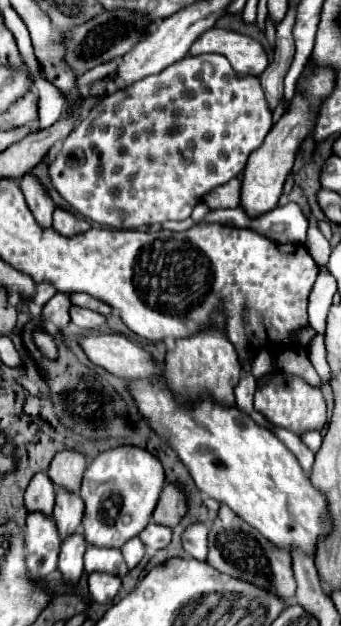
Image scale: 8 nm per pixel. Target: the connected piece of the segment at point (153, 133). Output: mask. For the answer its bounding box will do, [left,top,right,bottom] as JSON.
[48,55,272,229]

